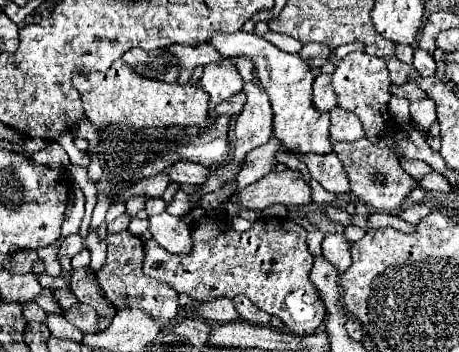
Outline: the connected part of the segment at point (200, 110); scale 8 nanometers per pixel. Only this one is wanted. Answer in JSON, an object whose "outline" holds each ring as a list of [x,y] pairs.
{"outline":[[[122,59],[114,61],[104,73],[74,73],[72,85],[84,101],[86,117],[102,129],[110,123],[122,123],[134,129],[168,127],[168,125],[208,125],[208,93],[190,83],[164,83],[134,73]]]}

